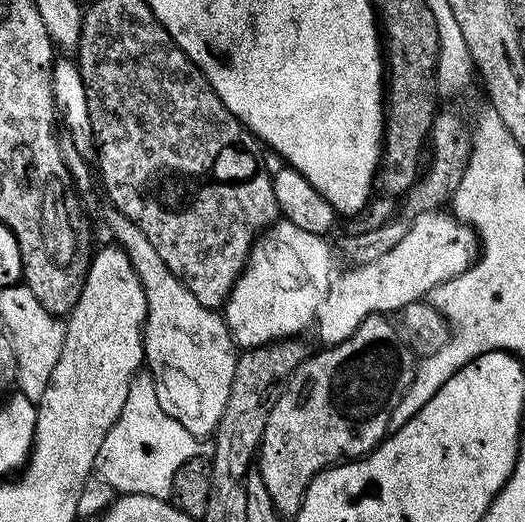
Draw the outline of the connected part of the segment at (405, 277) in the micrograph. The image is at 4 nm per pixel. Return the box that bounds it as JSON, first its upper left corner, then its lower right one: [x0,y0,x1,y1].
[223,209,480,348]

